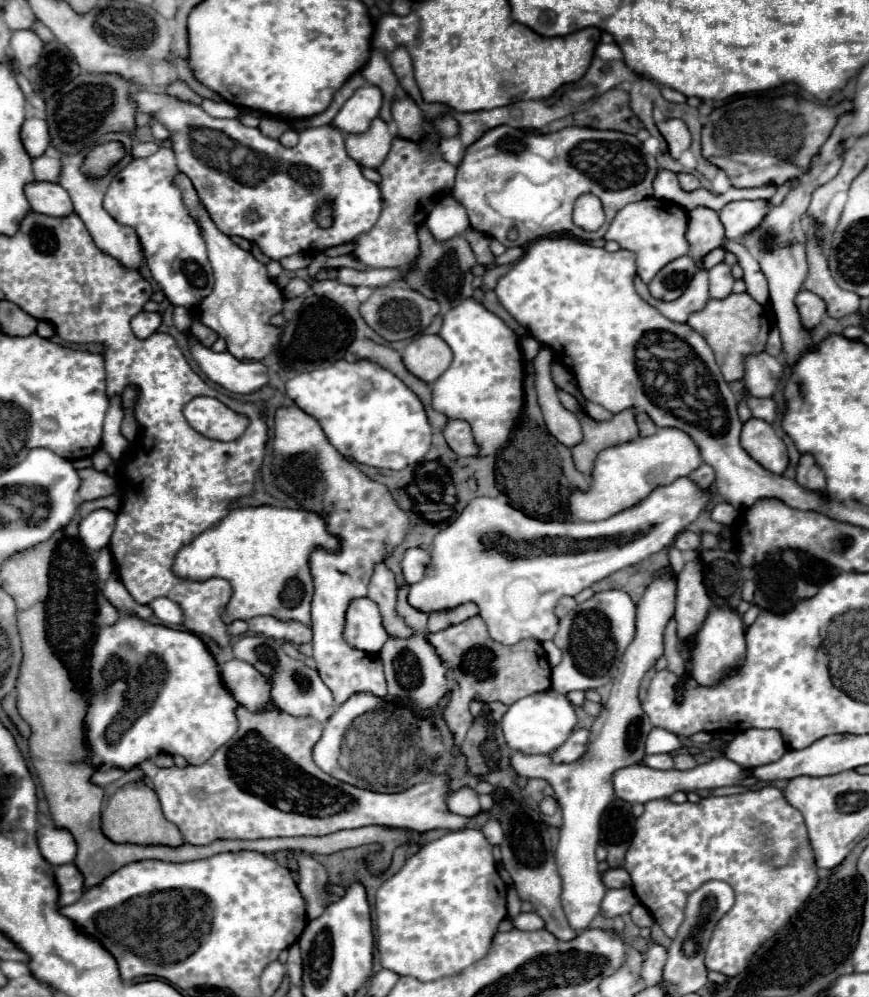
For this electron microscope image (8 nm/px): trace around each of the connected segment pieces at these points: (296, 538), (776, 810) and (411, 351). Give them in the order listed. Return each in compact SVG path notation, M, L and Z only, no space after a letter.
M275 505L239 507L231 509L217 525L197 535L189 545L181 547L173 563L173 573L185 581L207 581L211 577L227 579L233 587L233 597L223 609L223 621L227 625L235 619L251 619L257 615L275 615L277 619L299 619L301 623L311 623L309 611L313 599L313 577L309 571L309 557L315 549L325 549L329 553L341 551L341 539L329 533L321 515Z
M763 787L729 797L705 797L699 803L687 801L677 805L669 799L655 799L651 803L645 803L645 811L637 819L635 837L627 851L625 869L633 879L635 895L651 911L653 919L671 939L683 921L687 895L695 891L695 887L711 879L721 879L733 887L735 905L715 925L705 957L709 971L719 971L729 977L747 971L759 947L763 947L789 923L789 919L797 913L797 909L805 903L805 899L819 883L815 855L809 847L803 815L793 805L789 805L783 793L775 787Z
M421 335L403 351L405 367L425 383L433 383L451 363L453 355L439 335Z

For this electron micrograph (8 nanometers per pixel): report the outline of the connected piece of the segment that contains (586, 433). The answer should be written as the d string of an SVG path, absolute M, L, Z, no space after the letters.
M575 401L573 413L577 415L577 419L583 427L583 441L577 443L575 447L571 447L571 453L573 453L575 465L583 473L591 473L595 455L603 447L611 447L611 443L625 443L625 441L639 437L633 409L625 409L617 415L613 415L609 421L601 421L601 423L591 419L583 411L583 407L577 405L577 401Z

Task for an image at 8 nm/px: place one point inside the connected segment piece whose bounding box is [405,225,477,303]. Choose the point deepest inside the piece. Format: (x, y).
(438, 273)

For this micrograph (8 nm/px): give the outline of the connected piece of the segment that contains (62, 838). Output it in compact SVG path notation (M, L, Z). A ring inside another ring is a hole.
M55 825L39 827L37 841L41 855L55 867L71 863L77 855L77 843L67 829L59 829Z

